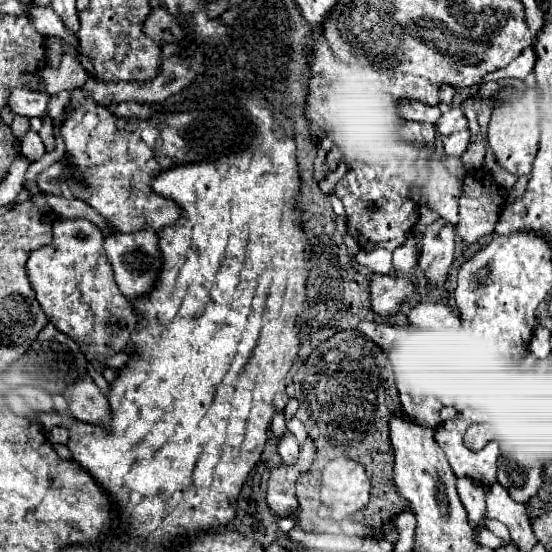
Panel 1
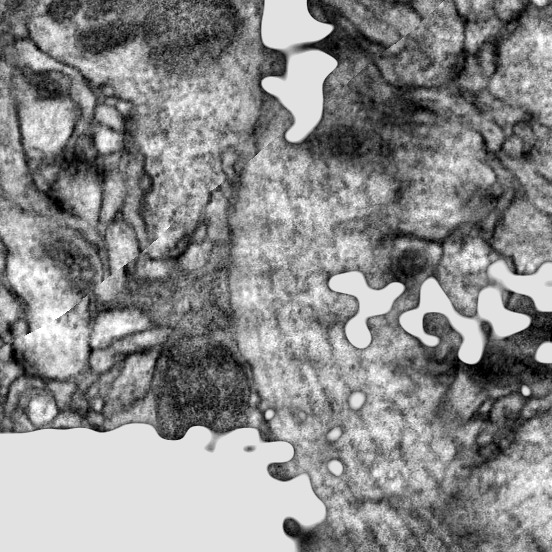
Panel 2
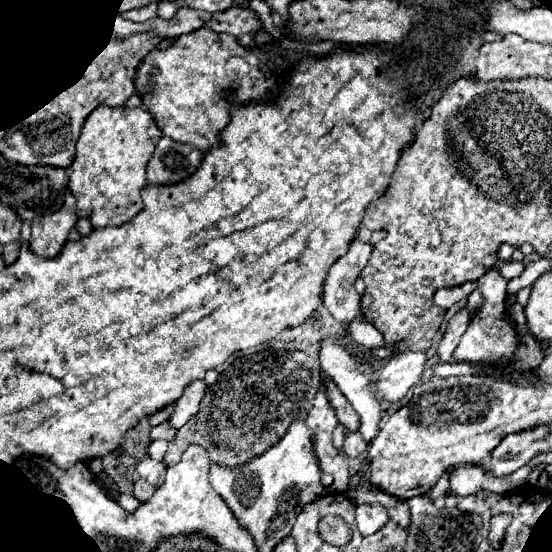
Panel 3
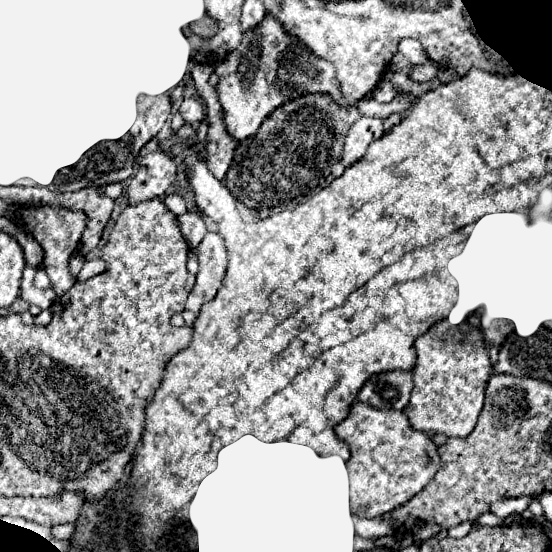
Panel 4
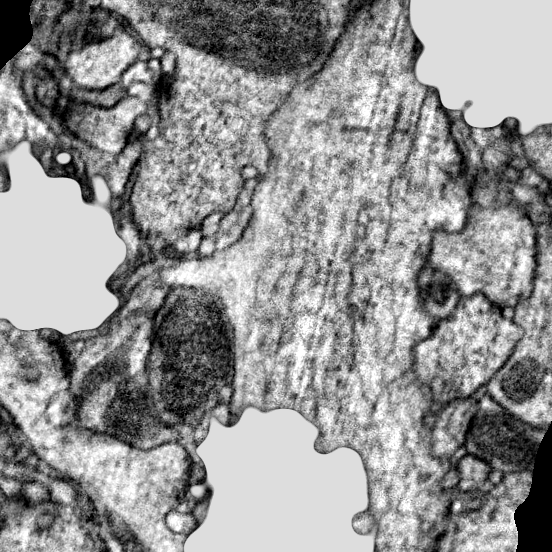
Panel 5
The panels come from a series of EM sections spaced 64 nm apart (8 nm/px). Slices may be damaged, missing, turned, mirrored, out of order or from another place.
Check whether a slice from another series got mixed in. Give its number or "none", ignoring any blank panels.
none

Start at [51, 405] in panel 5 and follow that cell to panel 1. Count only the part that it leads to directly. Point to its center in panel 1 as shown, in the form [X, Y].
[472, 494]

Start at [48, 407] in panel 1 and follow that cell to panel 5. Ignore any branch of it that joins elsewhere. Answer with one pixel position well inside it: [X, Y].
[475, 472]

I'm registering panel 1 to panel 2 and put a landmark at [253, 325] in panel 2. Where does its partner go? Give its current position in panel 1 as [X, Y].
[290, 319]

